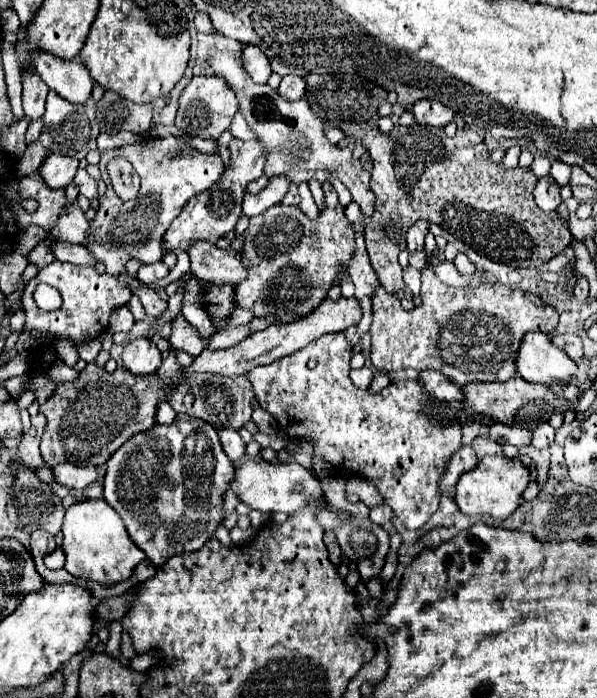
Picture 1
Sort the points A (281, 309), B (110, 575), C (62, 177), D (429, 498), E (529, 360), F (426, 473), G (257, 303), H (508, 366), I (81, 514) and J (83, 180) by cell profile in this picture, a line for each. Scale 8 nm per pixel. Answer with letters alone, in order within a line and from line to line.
A G
B I
C
D F
E
H
J

